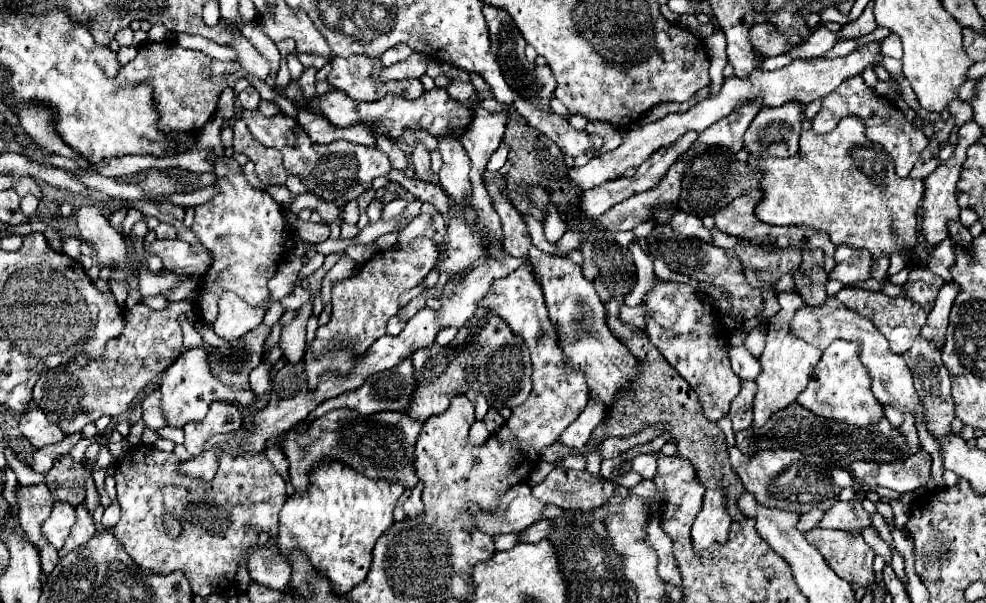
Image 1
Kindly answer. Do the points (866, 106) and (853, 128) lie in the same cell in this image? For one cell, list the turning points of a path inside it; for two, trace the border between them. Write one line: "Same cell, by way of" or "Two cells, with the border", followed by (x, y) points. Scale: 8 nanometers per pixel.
Two cells, with the border (814, 132), (815, 134), (828, 134), (837, 127), (837, 124), (843, 118), (856, 116), (863, 121), (869, 140), (880, 144), (886, 151)

